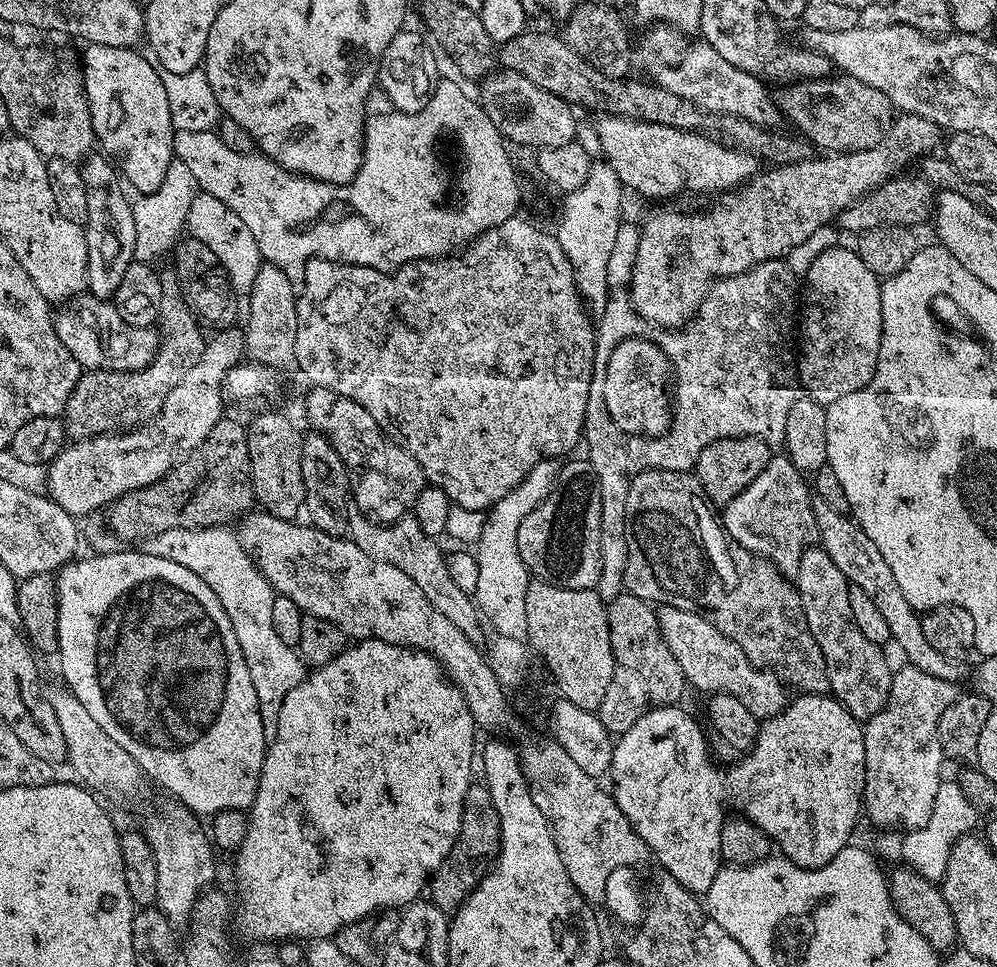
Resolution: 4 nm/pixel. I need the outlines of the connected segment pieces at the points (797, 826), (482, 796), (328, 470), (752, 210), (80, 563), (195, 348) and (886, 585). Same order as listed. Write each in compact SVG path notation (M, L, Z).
M807 694L797 695L789 699L785 708L777 716L769 716L761 723L760 732L756 735L754 746L739 757L737 764L732 764L723 772L718 765L712 764L712 756L708 753L708 740L700 729L700 724L688 712L683 712L680 706L652 706L630 730L619 733L618 739L612 745L612 771L610 773L610 791L616 800L618 810L626 814L628 821L634 826L634 830L646 842L649 853L661 865L663 871L669 872L677 882L688 892L693 894L707 894L710 890L710 882L718 874L722 867L720 858L720 835L722 826L726 819L724 813L724 800L732 808L737 808L737 813L743 814L747 820L754 822L767 834L768 839L778 849L779 855L785 856L790 862L794 862L799 868L820 868L831 862L840 850L850 844L853 839L852 831L856 828L856 819L862 816L862 805L864 803L864 779L866 778L866 746L864 745L864 730L861 721L857 720L844 708L832 694L821 694L809 696Z
M473 782L468 785L468 792L464 796L464 813L458 838L430 881L431 903L438 905L445 914L455 913L457 908L462 907L465 898L475 890L480 877L488 871L499 854L498 814L494 810L487 787L483 783Z
M315 430L309 431L309 433L304 436L304 445L302 446L303 511L306 516L308 512L309 518L307 517L307 519L310 521L311 527L331 536L347 537L350 532L350 523L348 524L350 479L347 468L334 446L328 443L322 433Z
M900 114L893 119L891 126L888 127L888 134L882 138L882 142L878 142L878 146L867 148L866 150L858 150L857 152L837 152L835 154L820 154L815 158L809 158L802 162L794 162L793 164L781 164L779 166L769 167L769 172L761 171L752 177L743 186L737 187L735 190L729 191L727 194L721 195L720 200L713 208L708 208L705 212L660 212L657 216L652 216L645 222L644 226L639 229L640 241L638 242L637 258L634 260L632 279L630 283L630 299L632 301L632 309L658 328L678 328L685 322L692 319L696 315L696 309L700 303L704 301L704 294L708 291L709 284L713 280L721 276L737 276L746 270L750 270L754 266L758 266L767 260L778 260L787 257L792 248L797 248L802 242L806 242L806 238L810 238L810 234L827 229L827 224L837 219L844 209L856 204L868 192L873 192L878 186L882 186L893 176L901 175L905 171L907 164L919 161L921 158L929 155L933 151L932 148L939 142L942 130L934 122L927 120L922 116L913 116L911 114Z
M117 550L115 552L101 552L99 554L91 554L85 560L81 558L73 559L71 562L59 569L56 581L56 605L58 606L58 626L56 627L56 646L58 649L58 657L60 656L60 672L64 675L67 691L72 692L78 702L82 702L82 706L86 706L86 711L90 713L90 718L94 718L94 722L98 722L100 726L108 734L110 738L114 738L114 742L118 742L118 746L122 746L122 750L126 750L126 754L130 754L130 758L134 758L134 762L138 762L140 771L144 773L149 781L152 780L160 788L165 788L169 792L169 797L175 798L184 807L196 813L201 818L211 818L217 812L222 810L248 810L251 809L254 798L258 794L258 782L262 774L262 766L264 765L264 753L266 745L264 735L262 734L262 714L258 710L258 694L254 694L254 682L250 682L250 670L246 670L246 658L242 654L242 646L238 646L238 637L234 634L234 626L230 626L230 618L226 618L226 610L222 610L222 602L218 602L218 594L214 594L214 590L210 590L210 586L206 586L206 582L202 582L202 578L198 578L198 574L194 574L194 570L186 570L186 566L178 566L178 562L170 562L170 558L158 558L154 554L150 554L147 550L140 552L123 552Z
M168 266L160 272L162 282L162 306L158 331L160 349L156 357L141 372L111 372L105 368L88 370L74 386L62 413L64 431L73 441L91 436L103 436L110 432L122 432L147 424L162 410L166 394L182 382L182 377L202 358L206 343L205 329L196 315L188 309L180 293L180 283L175 267Z
M813 499L812 509L816 515L819 547L829 555L848 582L858 586L858 590L863 590L874 602L874 606L882 610L882 618L886 618L886 626L890 626L892 640L902 653L903 659L905 656L908 659L905 661L911 667L926 670L926 674L934 674L934 678L960 682L960 679L968 672L967 663L951 660L938 654L938 650L934 650L934 646L926 642L926 634L922 634L920 625L921 613L912 608L910 602L906 602L906 594L902 594L901 588L898 587L898 581L894 578L894 573L890 571L890 565L887 564L886 558L882 558L878 546L874 546L870 538L866 538L866 530L859 528L851 515L844 515L834 510L827 499Z

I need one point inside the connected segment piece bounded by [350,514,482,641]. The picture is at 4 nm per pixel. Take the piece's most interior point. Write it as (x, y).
(402, 543)

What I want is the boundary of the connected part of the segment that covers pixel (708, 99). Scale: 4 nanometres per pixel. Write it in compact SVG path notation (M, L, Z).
M668 24L649 28L652 29L641 38L640 45L639 42L635 45L634 56L651 83L670 90L670 94L678 94L678 98L686 98L686 102L694 102L694 106L709 114L742 118L760 128L775 129L779 125L776 123L781 123L780 109L773 93L768 93L769 85L761 77L730 66L730 62L702 38L697 39L697 44L691 44L685 33L677 32Z

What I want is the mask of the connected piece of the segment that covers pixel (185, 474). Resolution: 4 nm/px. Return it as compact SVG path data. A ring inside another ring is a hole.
M221 418L202 446L175 464L158 482L127 492L110 505L107 527L121 541L144 542L162 530L175 528L219 528L232 522L228 520L243 517L253 507L256 495L250 478L248 429L228 419Z

